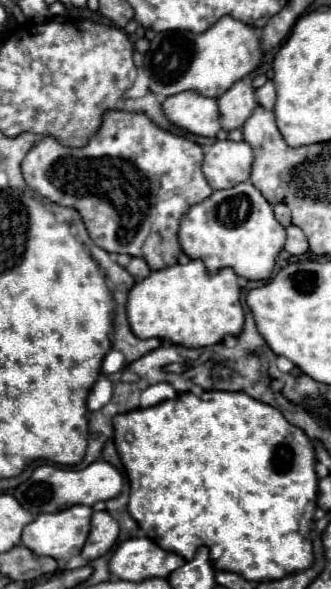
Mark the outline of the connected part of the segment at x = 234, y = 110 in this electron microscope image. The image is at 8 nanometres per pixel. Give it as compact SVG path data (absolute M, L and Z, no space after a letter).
M246 76L218 98L222 128L226 132L234 128L242 128L242 124L252 116L256 106L258 102L256 102L256 94L252 88L252 80L250 76Z

